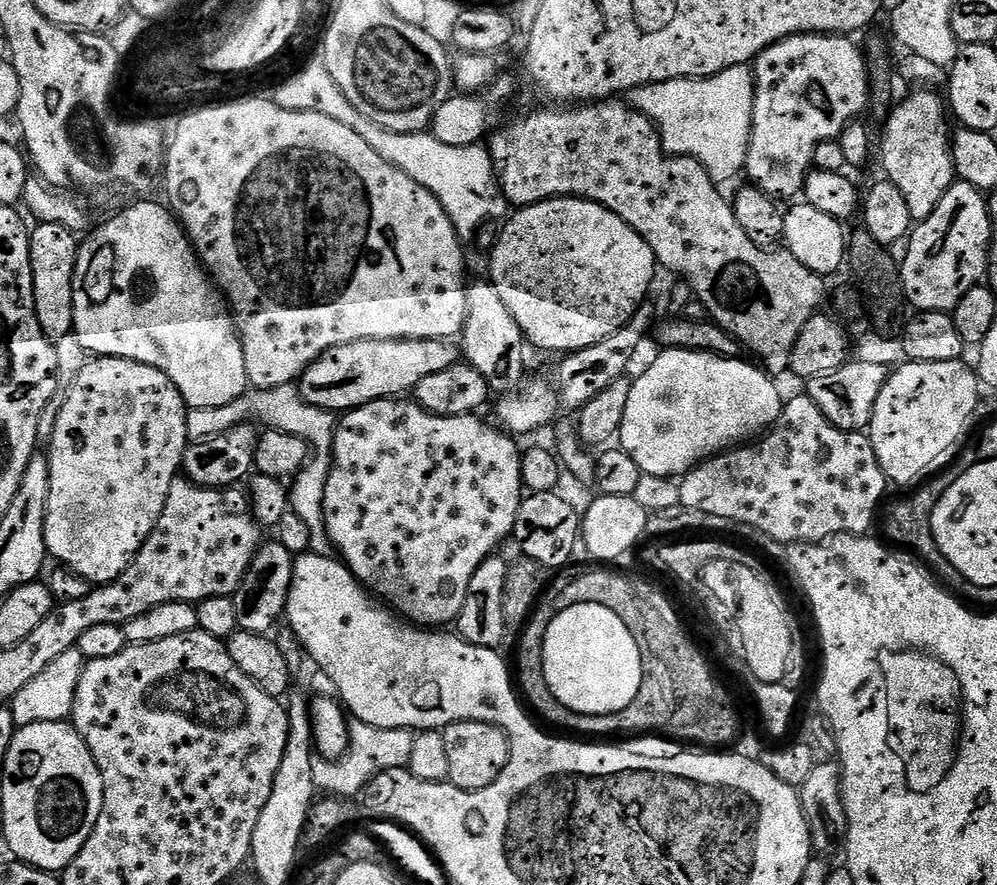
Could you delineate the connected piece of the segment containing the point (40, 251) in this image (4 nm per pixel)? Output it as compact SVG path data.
M58 222L37 223L35 227L31 229L28 238L30 262L34 274L34 310L38 314L38 326L42 326L42 334L46 334L48 340L55 342L73 335L76 326L74 322L74 274L76 273L78 236L66 226L58 226Z

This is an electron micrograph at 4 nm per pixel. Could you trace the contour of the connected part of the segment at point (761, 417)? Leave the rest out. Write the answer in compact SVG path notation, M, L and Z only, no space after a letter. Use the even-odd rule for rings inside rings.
M665 348L659 354L661 356L636 381L631 381L626 414L622 414L618 437L619 447L630 454L634 462L638 462L641 473L683 477L685 472L691 472L697 464L704 463L711 456L719 456L759 437L779 418L782 407L780 392L772 381L775 379L763 367L747 364L744 358L728 360L724 356L711 356L709 352Z

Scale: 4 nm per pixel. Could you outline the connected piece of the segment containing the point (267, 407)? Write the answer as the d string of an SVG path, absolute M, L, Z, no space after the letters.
M287 384L270 390L252 388L243 392L234 402L226 402L226 406L189 408L186 430L189 441L199 442L222 436L226 430L249 422L264 424L260 426L267 426L277 432L294 434L307 442L310 449L308 461L302 466L302 470L296 473L290 484L290 512L308 527L311 551L318 556L332 556L334 549L324 514L324 499L328 489L328 475L332 469L332 447L338 435L337 417L326 409L306 403L299 387L296 384Z

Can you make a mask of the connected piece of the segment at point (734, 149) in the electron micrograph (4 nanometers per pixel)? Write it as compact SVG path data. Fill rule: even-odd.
M746 64L722 70L718 74L702 80L671 80L638 86L627 93L627 103L637 108L643 116L652 119L660 132L660 141L669 156L689 156L704 165L705 170L717 182L732 180L745 171L748 163L748 147L752 137L752 115L754 114L754 94L756 77L753 69Z

